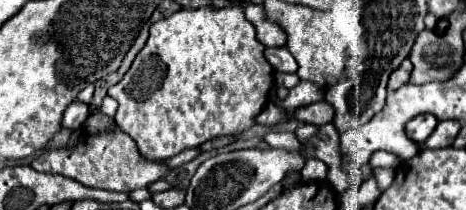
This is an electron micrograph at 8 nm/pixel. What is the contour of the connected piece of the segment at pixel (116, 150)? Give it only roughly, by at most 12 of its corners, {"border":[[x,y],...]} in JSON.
{"border":[[121,129],[31,165],[87,187],[125,191],[163,179],[163,161],[141,157]]}

